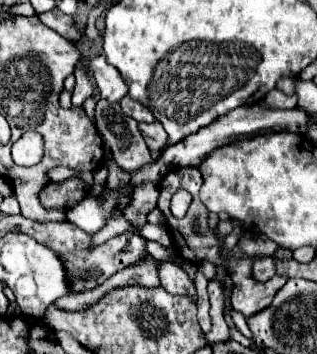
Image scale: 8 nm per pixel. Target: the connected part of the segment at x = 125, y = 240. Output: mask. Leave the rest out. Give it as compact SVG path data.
M34 222L32 228L26 230L30 238L36 242L56 250L56 254L62 254L62 262L66 262L66 274L70 274L70 288L72 292L84 292L100 286L106 278L116 274L118 270L142 260L146 256L146 240L138 232L126 232L122 236L116 236L100 246L90 246L90 234L84 230L78 230L78 226L70 222Z

